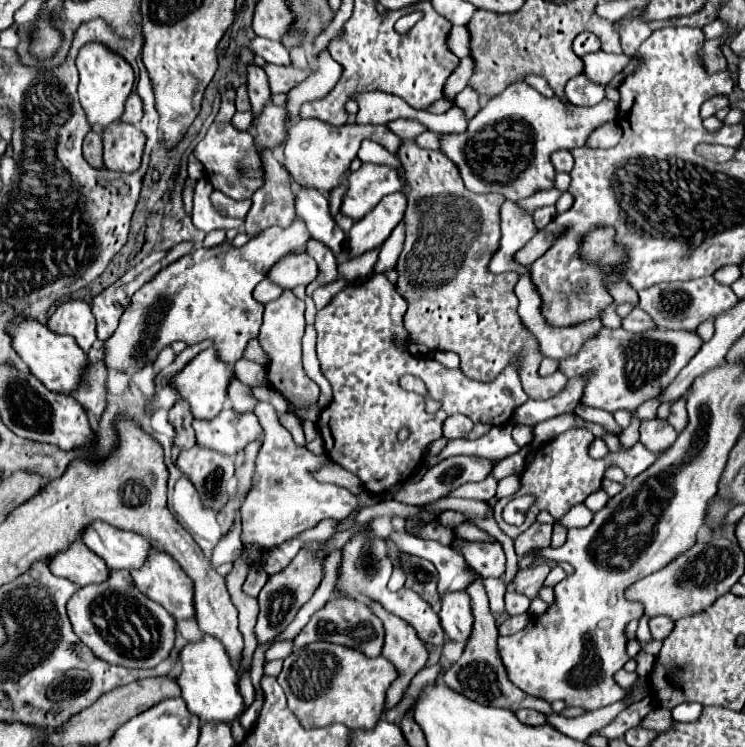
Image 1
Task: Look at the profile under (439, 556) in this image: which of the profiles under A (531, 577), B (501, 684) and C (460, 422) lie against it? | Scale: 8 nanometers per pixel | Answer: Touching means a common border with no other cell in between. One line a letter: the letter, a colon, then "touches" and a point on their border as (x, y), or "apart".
A: apart
B: touches (472, 583)
C: apart

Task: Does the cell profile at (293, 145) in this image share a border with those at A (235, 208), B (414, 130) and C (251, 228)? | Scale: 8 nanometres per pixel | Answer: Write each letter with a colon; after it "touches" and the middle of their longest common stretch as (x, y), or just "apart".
A: apart
B: touches (394, 132)
C: touches (288, 173)

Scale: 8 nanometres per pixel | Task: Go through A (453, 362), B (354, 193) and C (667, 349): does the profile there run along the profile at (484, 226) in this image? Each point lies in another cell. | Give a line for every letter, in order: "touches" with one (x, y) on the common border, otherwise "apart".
A: touches (453, 352)
B: touches (405, 182)
C: touches (563, 374)

